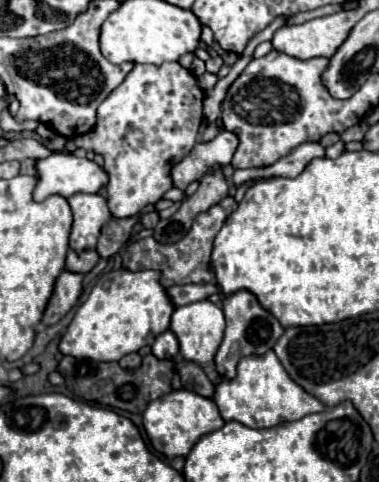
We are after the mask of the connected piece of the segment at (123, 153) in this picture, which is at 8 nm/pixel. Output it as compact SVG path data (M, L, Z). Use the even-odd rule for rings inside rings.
M162 63L158 67L136 65L126 79L102 101L98 107L96 125L90 129L90 133L72 139L76 147L102 155L104 169L108 171L108 207L114 217L136 215L140 209L154 205L168 189L172 189L168 163L180 161L192 151L202 123L202 105L204 91L190 69L182 67L180 63Z

